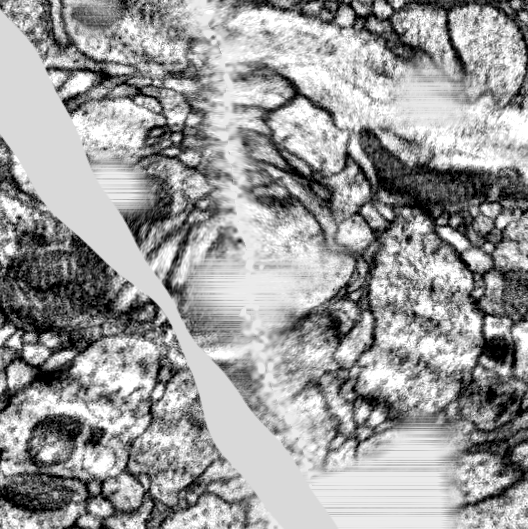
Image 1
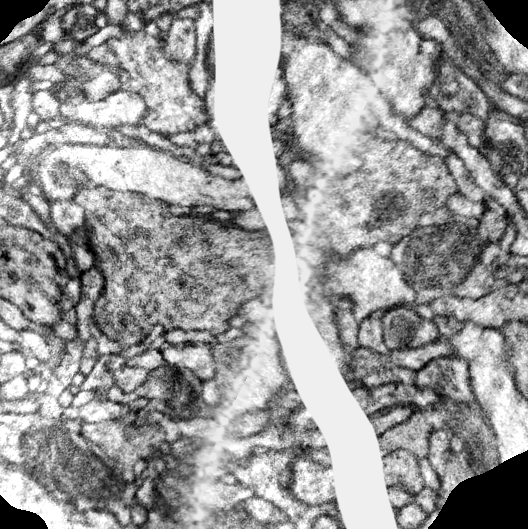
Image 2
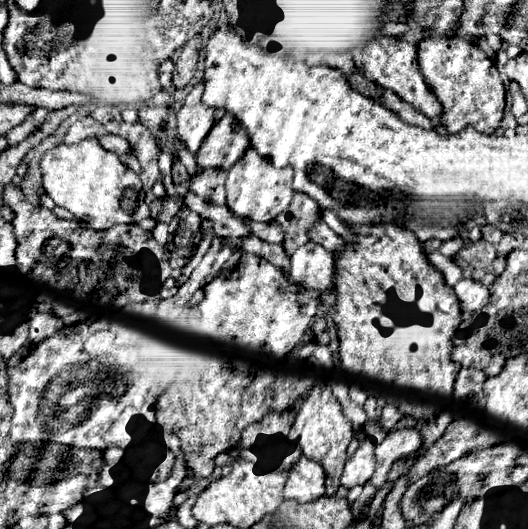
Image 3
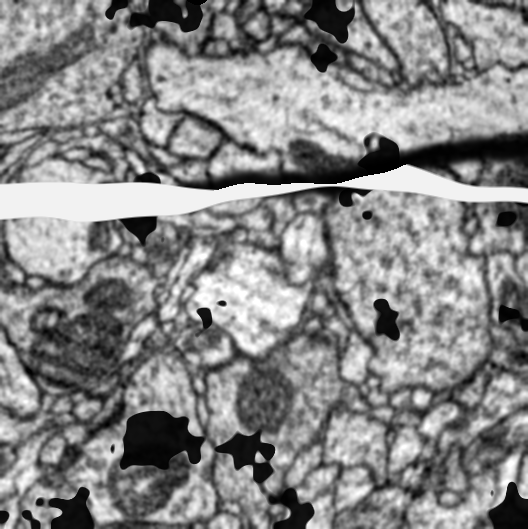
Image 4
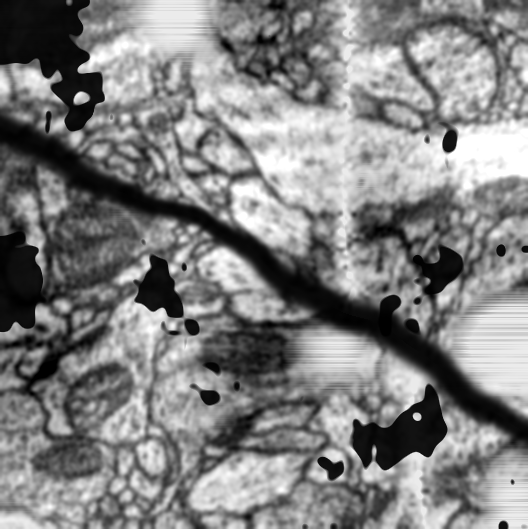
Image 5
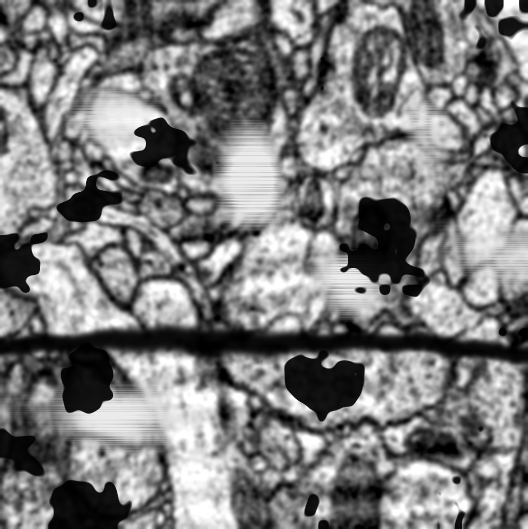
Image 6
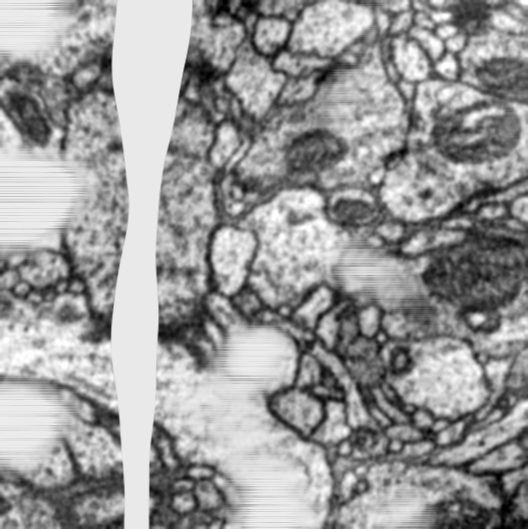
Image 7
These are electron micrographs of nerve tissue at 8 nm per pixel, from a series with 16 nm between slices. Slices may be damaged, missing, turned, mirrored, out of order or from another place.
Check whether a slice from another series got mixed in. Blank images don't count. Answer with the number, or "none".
2

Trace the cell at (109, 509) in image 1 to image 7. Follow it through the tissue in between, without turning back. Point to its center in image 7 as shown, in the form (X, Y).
(448, 68)

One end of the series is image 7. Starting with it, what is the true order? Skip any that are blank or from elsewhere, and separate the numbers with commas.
7, 6, 5, 4, 3, 1

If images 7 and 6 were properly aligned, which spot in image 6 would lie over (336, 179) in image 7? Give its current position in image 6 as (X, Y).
(343, 215)

